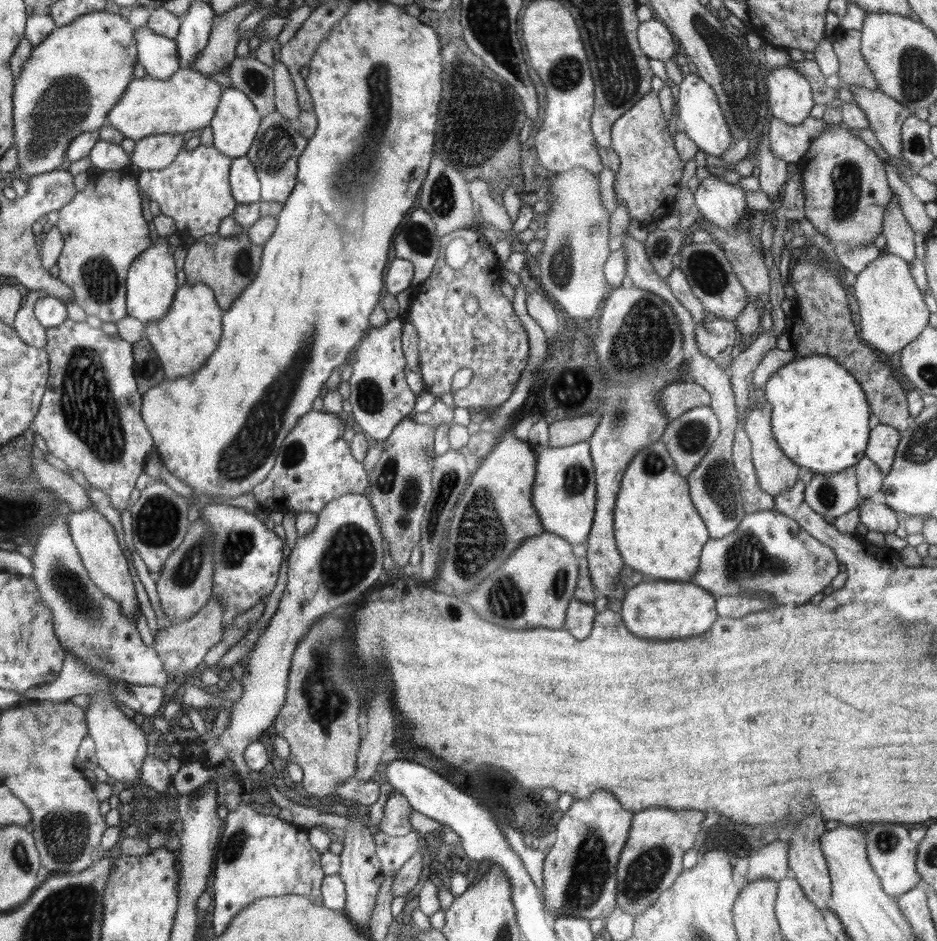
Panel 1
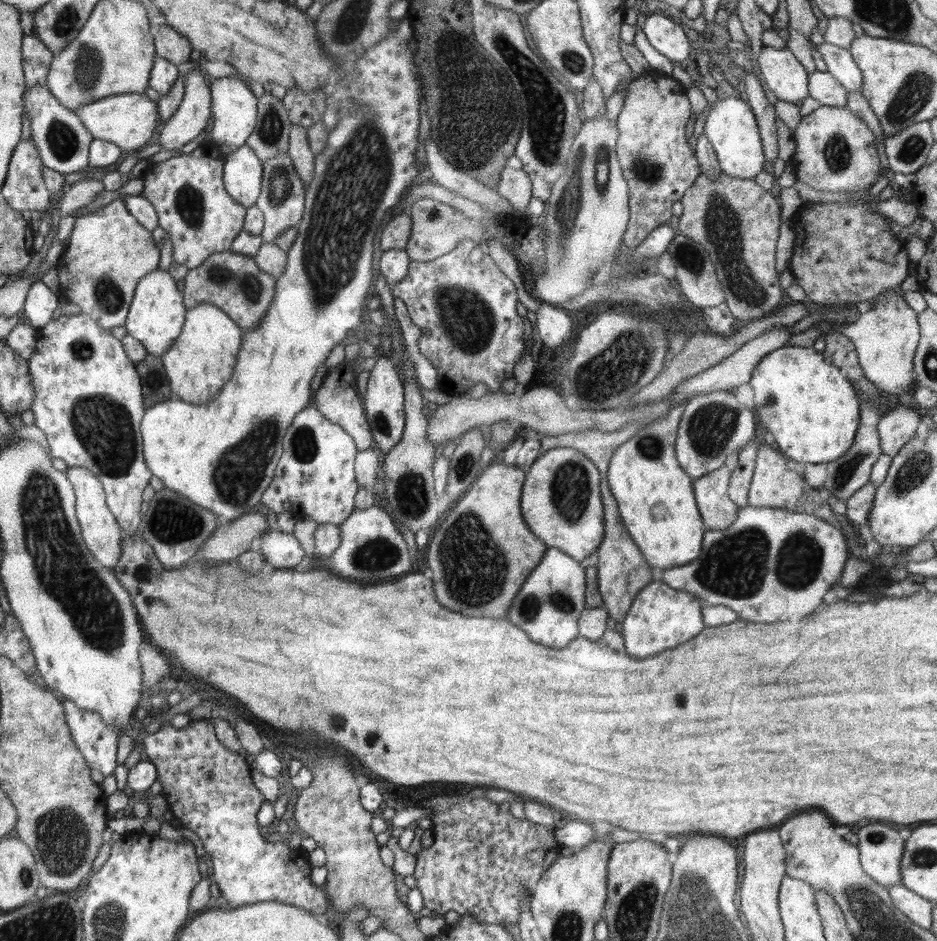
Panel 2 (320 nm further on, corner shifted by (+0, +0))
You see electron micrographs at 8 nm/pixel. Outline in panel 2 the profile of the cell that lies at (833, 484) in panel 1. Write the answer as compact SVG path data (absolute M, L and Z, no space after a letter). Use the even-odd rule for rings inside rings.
M859 424L852 446L840 458L828 463L824 494L845 500L870 480L875 462L882 456L877 426Z

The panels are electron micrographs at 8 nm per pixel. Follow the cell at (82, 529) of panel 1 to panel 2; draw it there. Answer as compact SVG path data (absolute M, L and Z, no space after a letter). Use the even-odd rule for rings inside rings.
M68 467L65 473L75 490L75 511L86 548L102 566L114 570L114 566L120 562L123 536L120 525L108 508L102 483L96 478L95 474L84 467Z

